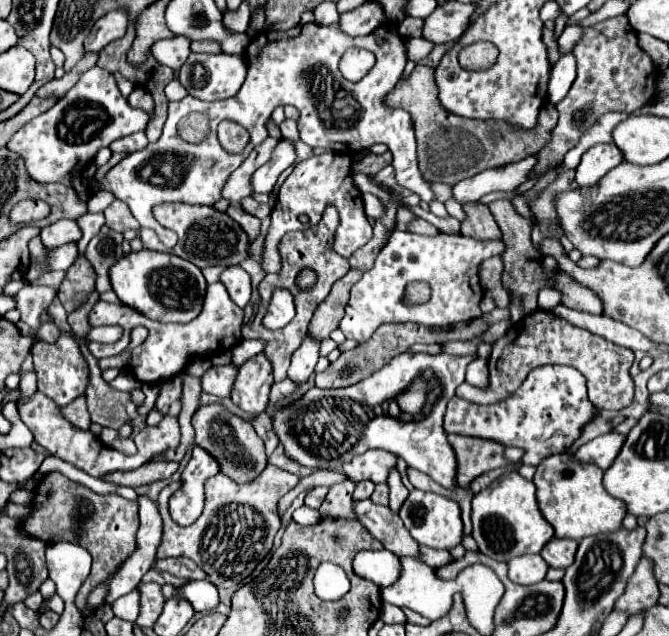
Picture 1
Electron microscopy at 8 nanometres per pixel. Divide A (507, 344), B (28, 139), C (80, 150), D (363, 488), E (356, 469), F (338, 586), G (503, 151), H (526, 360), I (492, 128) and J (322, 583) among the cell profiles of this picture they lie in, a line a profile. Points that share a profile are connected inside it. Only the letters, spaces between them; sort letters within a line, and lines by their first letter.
A H
B C
D
E
F J
G I

